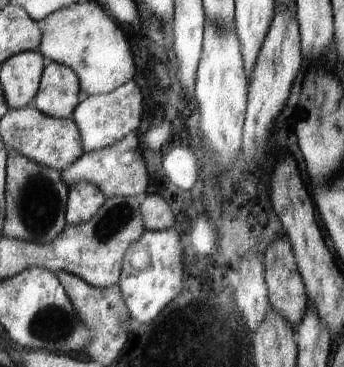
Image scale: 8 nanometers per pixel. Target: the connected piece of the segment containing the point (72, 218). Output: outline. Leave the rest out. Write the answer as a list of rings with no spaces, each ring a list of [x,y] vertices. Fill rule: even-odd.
[[[80,181],[68,189],[68,213],[65,217],[68,224],[88,222],[108,200],[103,190],[93,182]]]

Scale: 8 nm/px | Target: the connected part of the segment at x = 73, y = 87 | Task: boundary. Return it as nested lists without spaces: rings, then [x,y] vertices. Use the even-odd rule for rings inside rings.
[[[50,61],[46,64],[40,90],[34,106],[44,114],[57,119],[70,119],[78,104],[77,74],[62,63]]]

